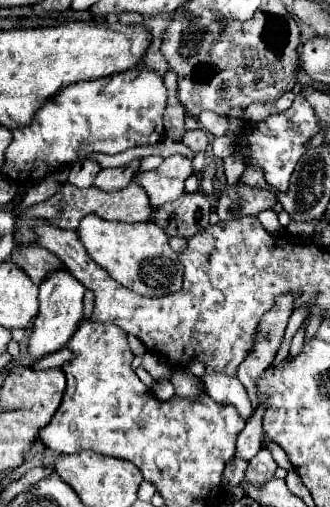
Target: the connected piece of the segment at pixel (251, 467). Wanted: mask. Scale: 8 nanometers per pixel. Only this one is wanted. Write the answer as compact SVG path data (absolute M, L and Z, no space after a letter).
M260 449L258 455L248 461L248 467L244 471L244 477L246 477L246 481L252 481L254 485L262 487L262 483L266 483L266 479L274 479L276 477L274 475L276 469L278 469L278 465L272 459L270 451Z

